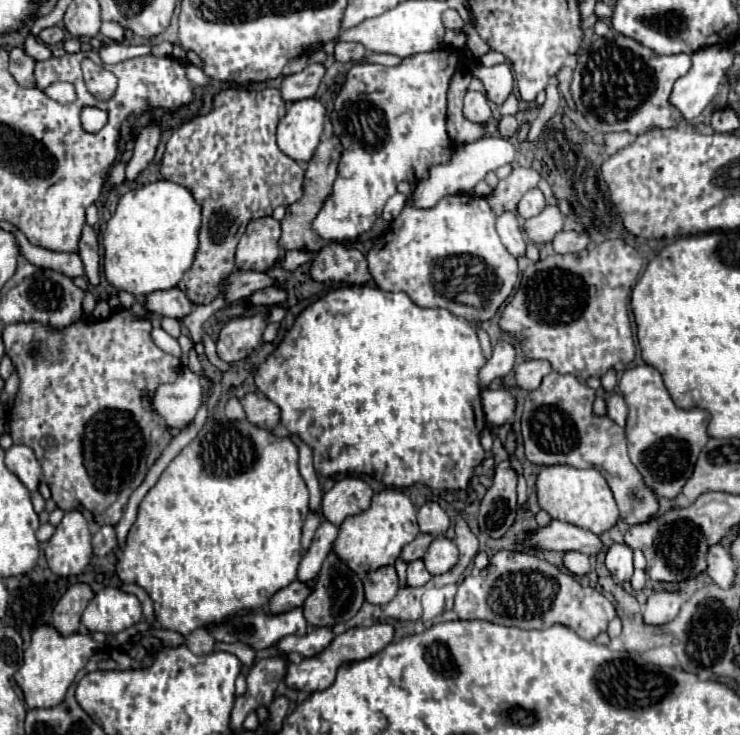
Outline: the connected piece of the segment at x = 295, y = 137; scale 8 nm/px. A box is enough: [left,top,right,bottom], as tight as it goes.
[278,98,326,162]

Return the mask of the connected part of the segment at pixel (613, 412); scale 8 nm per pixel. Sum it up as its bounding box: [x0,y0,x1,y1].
[608,394,628,426]

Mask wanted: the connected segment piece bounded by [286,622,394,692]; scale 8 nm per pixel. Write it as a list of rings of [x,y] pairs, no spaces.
[[[378,622],[372,624],[368,628],[348,628],[344,634],[336,636],[328,648],[324,648],[320,654],[312,656],[312,658],[302,658],[300,662],[292,662],[288,666],[288,674],[286,674],[286,684],[290,688],[296,690],[308,690],[308,692],[316,692],[316,690],[326,690],[336,676],[336,668],[342,662],[350,662],[350,660],[364,660],[374,656],[376,652],[380,652],[382,648],[386,648],[394,638],[394,626],[386,624],[386,622]]]

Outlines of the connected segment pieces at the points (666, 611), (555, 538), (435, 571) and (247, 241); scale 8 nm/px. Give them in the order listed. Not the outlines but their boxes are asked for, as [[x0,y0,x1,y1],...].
[[644,590,684,624],[528,520,604,556],[422,536,458,576],[236,216,280,272]]

